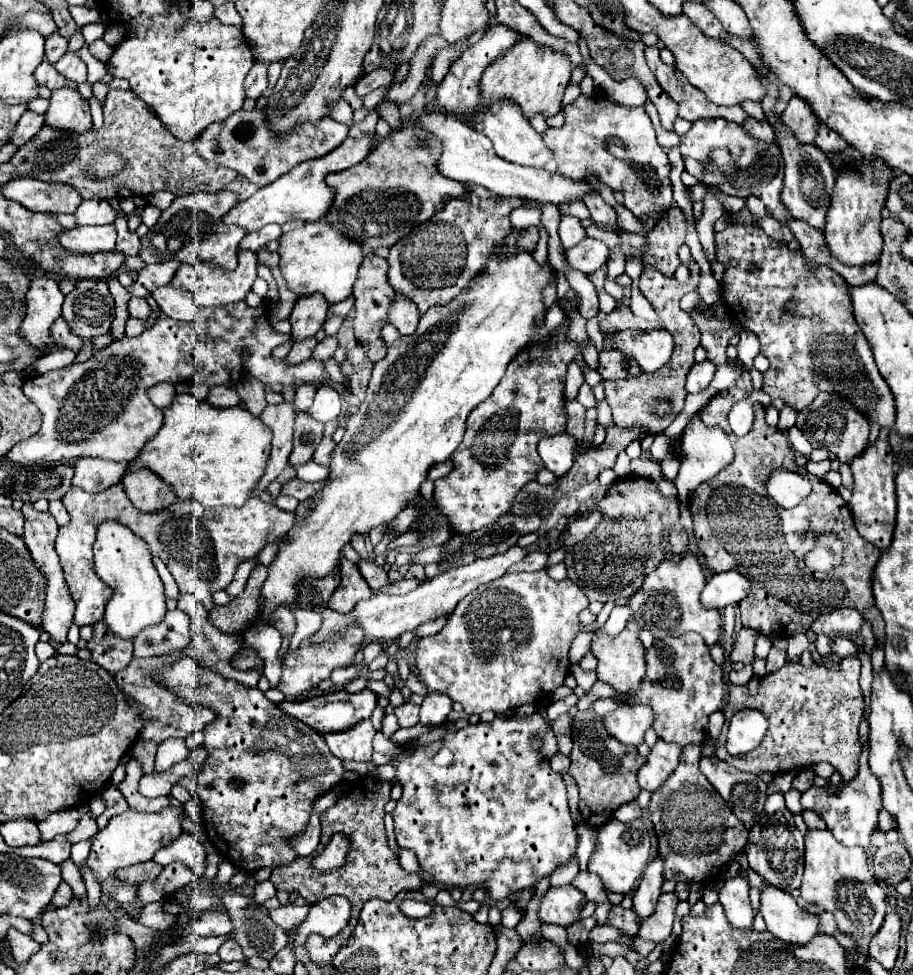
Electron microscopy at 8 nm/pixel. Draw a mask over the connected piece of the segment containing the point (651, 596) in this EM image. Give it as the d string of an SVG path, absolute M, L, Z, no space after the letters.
M666 535L662 539L662 547L666 549L666 559L646 575L644 585L636 595L628 599L628 607L632 609L632 621L650 631L656 639L660 637L680 637L686 631L696 631L704 637L706 645L714 645L720 641L720 613L716 609L708 609L700 603L700 593L706 585L706 575L698 557L692 551L684 551L680 561L672 561L672 551L668 551Z

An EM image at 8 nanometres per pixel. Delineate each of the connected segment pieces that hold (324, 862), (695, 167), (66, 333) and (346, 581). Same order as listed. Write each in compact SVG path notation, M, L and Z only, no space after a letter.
M334 835L328 847L324 847L324 851L320 851L320 855L312 859L312 867L316 867L316 871L336 871L344 867L346 855L348 855L348 839L344 839L344 835Z
M700 119L694 121L690 131L680 137L680 153L686 171L700 179L704 185L720 187L724 193L736 197L756 195L764 201L774 219L792 221L792 215L788 215L788 211L784 211L784 203L780 203L780 187L784 185L784 161L776 143L756 141L740 125L726 119Z
M58 317L58 319L52 323L52 327L50 327L50 337L52 337L54 345L64 345L64 347L74 349L74 351L80 351L80 347L82 347L82 339L76 337L76 335L72 335L72 331L68 329L68 325L64 323L62 317Z
M342 559L340 561L340 585L336 587L336 591L332 593L332 599L328 601L328 607L338 611L338 613L348 613L352 611L352 607L362 601L362 599L370 599L372 597L372 589L364 583L364 577L358 571L358 565Z

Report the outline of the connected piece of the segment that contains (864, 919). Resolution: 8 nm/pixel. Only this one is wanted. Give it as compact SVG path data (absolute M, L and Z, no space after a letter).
M808 831L806 833L806 855L804 855L804 877L802 877L802 885L800 885L800 895L806 903L818 905L824 911L832 913L838 925L838 931L842 935L848 935L852 939L856 939L856 943L862 947L860 941L868 943L870 935L876 935L876 931L880 931L882 923L884 923L884 915L886 915L886 891L878 885L874 873L870 871L868 865L868 857L866 851L862 847L844 847L840 841L834 839L834 835L830 835L830 831Z

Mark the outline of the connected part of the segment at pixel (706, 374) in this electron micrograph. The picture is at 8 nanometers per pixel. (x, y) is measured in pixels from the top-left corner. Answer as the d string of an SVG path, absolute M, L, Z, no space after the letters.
M702 361L702 363L694 363L692 371L688 373L688 381L686 381L686 391L688 393L700 393L702 389L706 389L712 381L716 373L716 367L712 361Z

